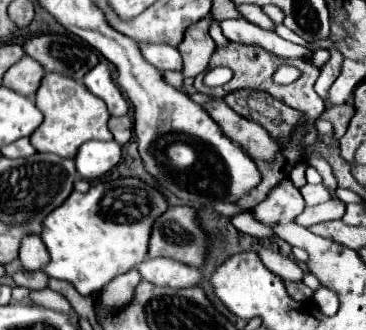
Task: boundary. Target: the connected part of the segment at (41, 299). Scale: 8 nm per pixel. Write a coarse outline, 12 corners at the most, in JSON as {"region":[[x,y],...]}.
{"region":[[49,288],[29,292],[33,304],[75,314],[67,298]]}

